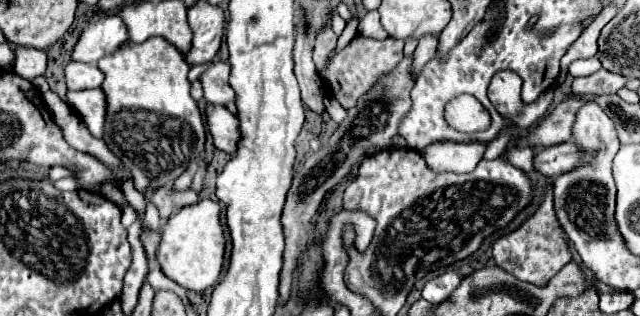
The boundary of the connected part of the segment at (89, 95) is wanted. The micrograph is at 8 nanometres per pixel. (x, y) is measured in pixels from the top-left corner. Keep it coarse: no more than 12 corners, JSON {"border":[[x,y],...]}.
{"border":[[101,89],[67,91],[67,103],[101,137]]}

